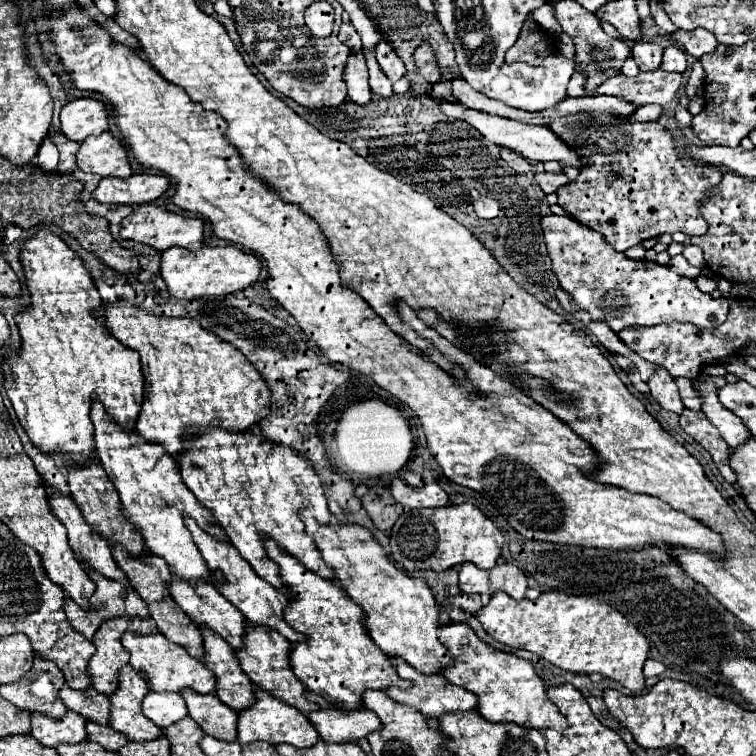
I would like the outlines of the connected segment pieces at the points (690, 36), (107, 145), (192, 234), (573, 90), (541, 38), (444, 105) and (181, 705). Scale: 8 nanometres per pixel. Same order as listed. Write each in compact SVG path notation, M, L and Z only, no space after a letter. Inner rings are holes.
M679 29L679 31L669 33L667 37L671 41L675 41L683 51L687 51L689 55L693 55L695 59L699 59L705 53L715 51L715 47L719 45L717 39L713 37L713 33L707 31L707 29L693 29L693 31Z
M111 133L85 139L77 153L77 165L83 173L97 173L101 177L127 179L133 173L125 147Z
M153 203L143 205L139 211L133 211L127 215L121 223L121 237L137 243L145 243L155 247L157 251L165 251L173 245L185 247L185 249L199 249L203 245L203 219L197 217L183 217L173 211L167 211L163 207L157 207Z
M575 71L569 85L567 85L567 95L569 97L581 97L581 95L587 95L585 93L585 75Z
M533 15L527 17L523 25L523 33L515 41L515 45L505 53L505 63L525 61L529 65L541 65L549 55L549 35L541 29L539 23L533 23Z
M439 101L439 107L449 119L467 121L483 137L487 137L487 141L491 141L495 145L501 145L501 147L507 147L515 153L521 153L525 159L533 159L533 161L551 161L553 159L553 161L559 161L563 165L571 165L571 167L581 167L583 165L583 159L579 157L579 153L575 153L575 149L571 149L561 137L555 137L555 133L545 125L525 125L525 123L515 121L515 119L503 119L503 117L497 117L497 115L467 109L465 105L449 103L449 101Z
M149 691L141 707L143 707L145 717L149 717L157 727L163 727L163 729L187 717L187 707L179 693Z

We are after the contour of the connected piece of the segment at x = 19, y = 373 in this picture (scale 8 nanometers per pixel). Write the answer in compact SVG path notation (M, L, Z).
M41 229L33 239L21 247L21 263L31 293L31 307L15 317L21 331L21 353L3 359L1 369L5 375L5 391L13 403L17 419L33 445L51 459L71 459L77 467L93 457L93 435L89 411L97 397L105 405L107 415L123 429L133 431L143 403L143 373L139 353L123 347L107 329L103 319L103 301L99 291L85 269L83 261L51 231Z

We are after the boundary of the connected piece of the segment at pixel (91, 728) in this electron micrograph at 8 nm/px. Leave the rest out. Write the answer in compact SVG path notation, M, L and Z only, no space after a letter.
M87 723L87 739L93 743L99 743L107 751L119 751L123 745L129 743L123 733L117 733L109 725L97 725L97 723Z

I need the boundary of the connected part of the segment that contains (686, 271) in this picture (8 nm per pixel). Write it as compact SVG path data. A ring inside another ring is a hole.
M675 255L675 257L671 257L669 267L671 267L675 273L683 275L683 277L691 277L691 279L695 279L695 277L699 277L699 275L701 275L701 269L691 267L683 255Z

